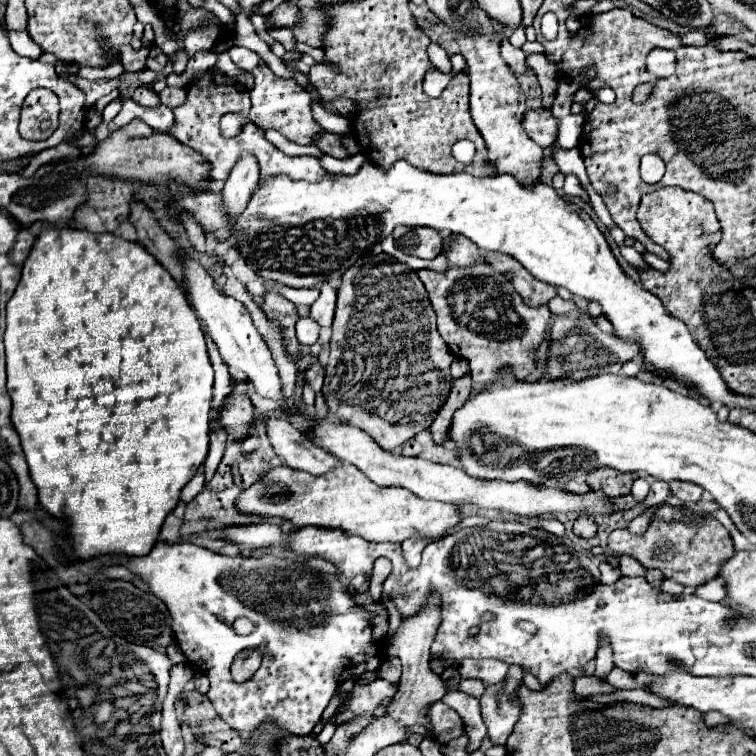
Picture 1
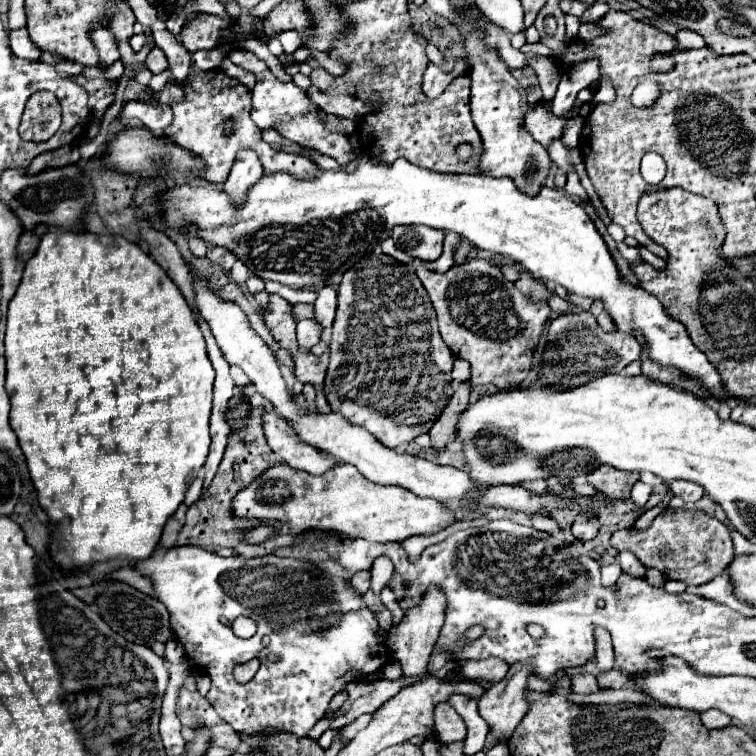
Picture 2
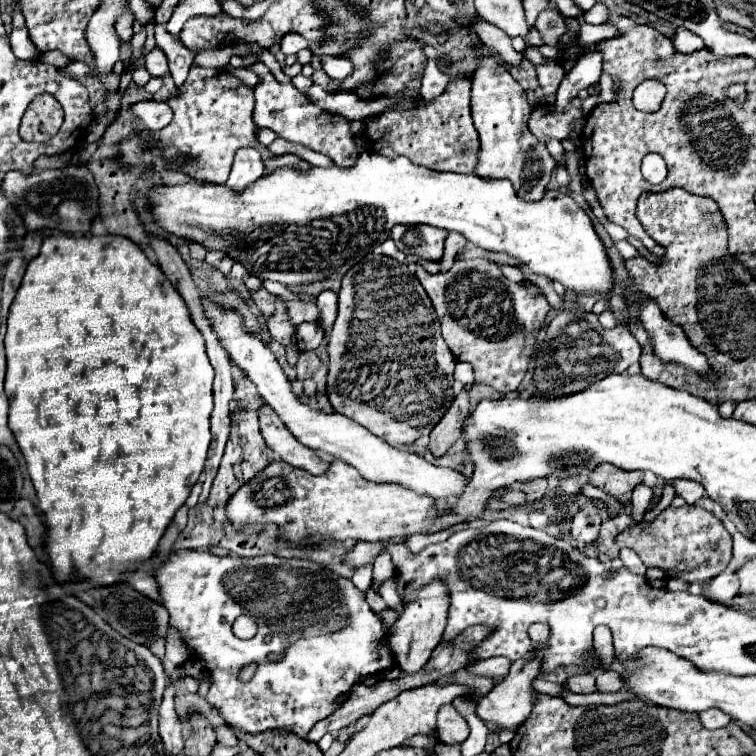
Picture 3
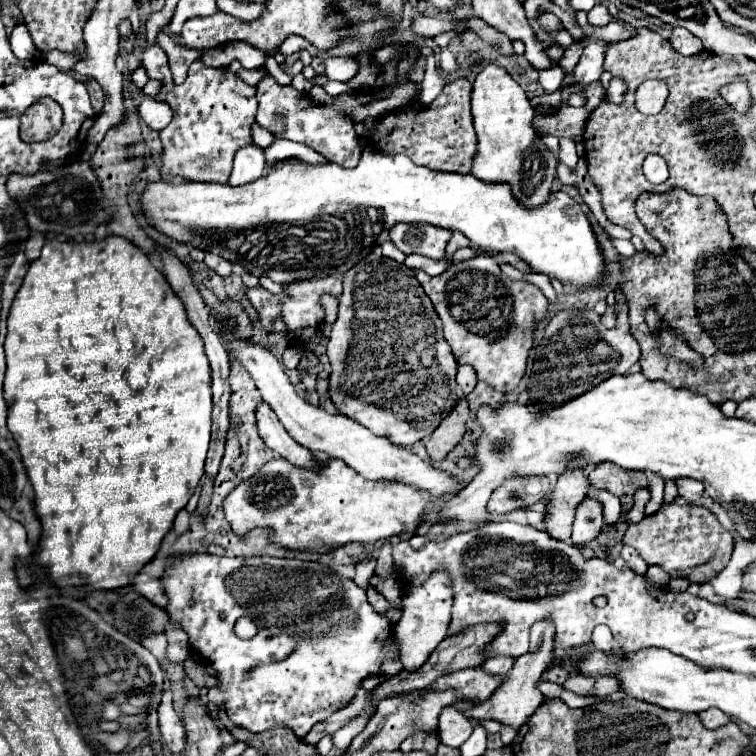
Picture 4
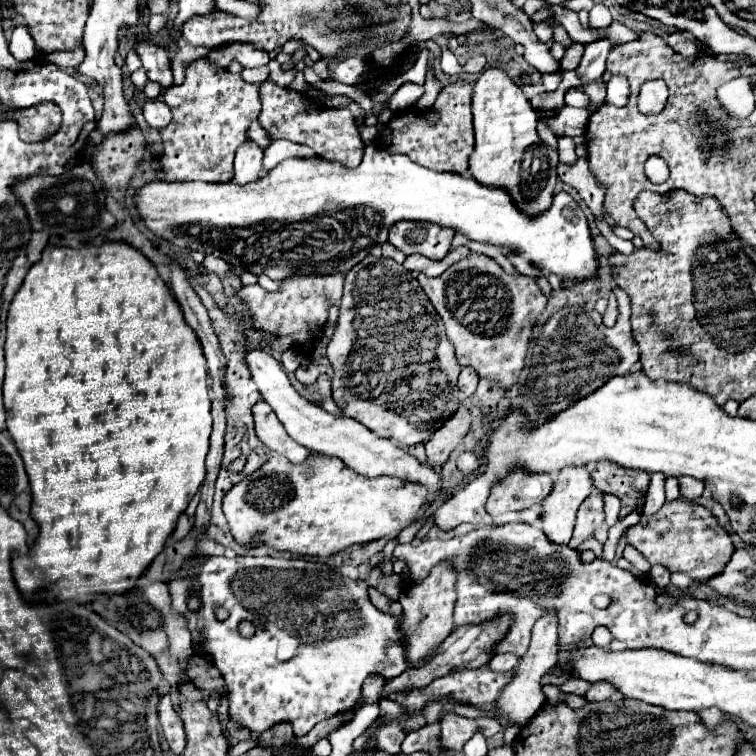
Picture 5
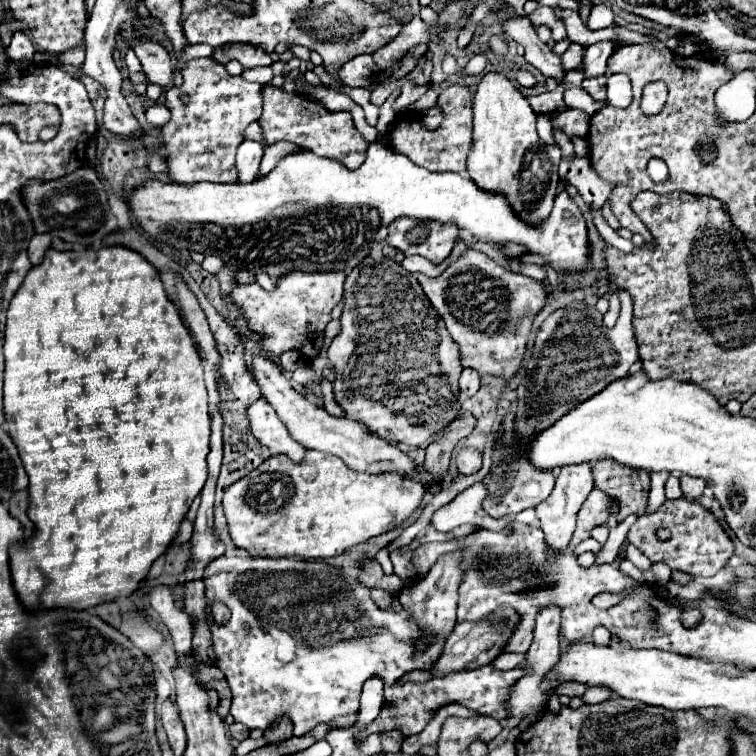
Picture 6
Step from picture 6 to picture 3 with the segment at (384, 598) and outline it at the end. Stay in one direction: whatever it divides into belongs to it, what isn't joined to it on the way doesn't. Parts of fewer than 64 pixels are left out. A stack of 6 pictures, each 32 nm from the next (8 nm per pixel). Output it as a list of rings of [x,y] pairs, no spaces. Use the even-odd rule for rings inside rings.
[[[372,588],[366,592],[366,602],[368,602],[368,606],[370,606],[374,612],[382,612],[382,610],[386,608],[384,600],[380,598],[380,594],[376,594]]]

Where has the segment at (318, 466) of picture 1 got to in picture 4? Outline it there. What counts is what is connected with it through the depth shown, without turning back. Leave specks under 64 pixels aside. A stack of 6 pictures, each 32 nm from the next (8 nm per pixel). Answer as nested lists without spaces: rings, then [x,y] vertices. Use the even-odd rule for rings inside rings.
[[[262,402],[256,408],[256,420],[258,420],[258,432],[270,450],[280,454],[294,466],[304,466],[306,470],[314,472],[318,470],[316,466],[320,466],[320,460],[314,456],[314,452],[292,440],[292,436],[284,430],[284,426],[280,426],[280,420],[266,402]]]

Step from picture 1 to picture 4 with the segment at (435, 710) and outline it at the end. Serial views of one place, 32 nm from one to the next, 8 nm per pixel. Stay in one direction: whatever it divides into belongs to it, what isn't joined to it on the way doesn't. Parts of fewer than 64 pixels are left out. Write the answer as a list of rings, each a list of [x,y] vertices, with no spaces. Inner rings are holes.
[[[446,706],[438,718],[438,738],[446,746],[460,748],[472,734],[472,724],[454,706]]]

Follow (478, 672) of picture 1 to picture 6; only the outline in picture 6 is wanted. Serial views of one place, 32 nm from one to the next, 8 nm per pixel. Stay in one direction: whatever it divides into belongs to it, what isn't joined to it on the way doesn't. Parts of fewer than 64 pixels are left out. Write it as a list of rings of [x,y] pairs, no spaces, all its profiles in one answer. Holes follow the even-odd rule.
[[[500,654],[498,658],[494,658],[492,668],[496,670],[512,670],[516,668],[520,662],[524,662],[524,654]]]

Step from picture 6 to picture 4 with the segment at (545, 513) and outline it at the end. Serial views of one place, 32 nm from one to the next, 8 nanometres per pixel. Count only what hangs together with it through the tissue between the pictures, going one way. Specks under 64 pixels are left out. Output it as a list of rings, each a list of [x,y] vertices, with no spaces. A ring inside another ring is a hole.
[[[566,470],[558,476],[558,484],[548,498],[548,516],[546,516],[546,530],[556,540],[568,540],[572,532],[574,512],[578,504],[586,498],[588,480],[582,470]]]

